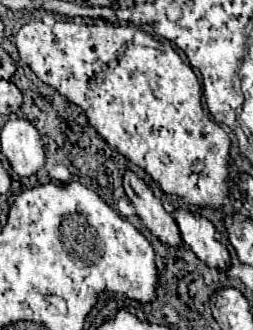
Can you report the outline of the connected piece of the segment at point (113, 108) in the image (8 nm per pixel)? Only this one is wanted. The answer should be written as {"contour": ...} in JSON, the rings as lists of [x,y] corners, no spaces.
{"contour":[[[62,19],[54,25],[30,21],[16,33],[16,49],[20,59],[42,83],[54,87],[64,99],[78,105],[84,111],[90,127],[96,129],[96,133],[112,149],[116,149],[136,167],[144,169],[164,193],[176,195],[194,207],[222,209],[228,199],[226,179],[232,173],[230,137],[202,111],[202,87],[192,67],[182,61],[170,45],[166,45],[164,51],[158,51],[156,45],[148,47],[144,43],[136,43],[134,35],[140,35],[136,27],[88,25]]]}

